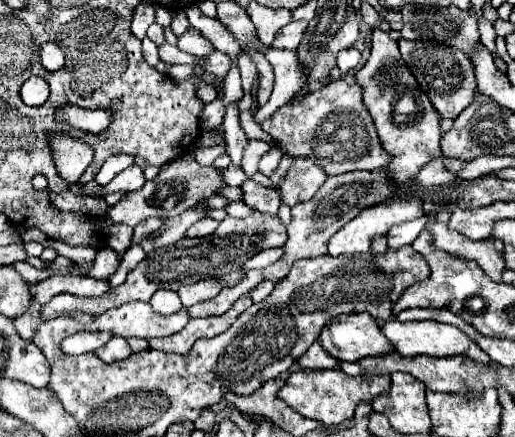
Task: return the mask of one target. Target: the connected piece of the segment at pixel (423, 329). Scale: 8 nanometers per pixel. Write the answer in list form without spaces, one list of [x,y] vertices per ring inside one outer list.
[[[396,319],[386,321],[382,327],[382,333],[392,341],[392,345],[396,347],[396,351],[402,357],[416,357],[416,355],[430,355],[430,357],[454,357],[454,355],[464,355],[476,363],[490,363],[490,357],[486,357],[486,353],[482,353],[482,349],[478,349],[478,345],[474,345],[474,341],[470,341],[458,327],[454,325],[444,325],[438,321],[408,321],[408,323],[400,323]]]

